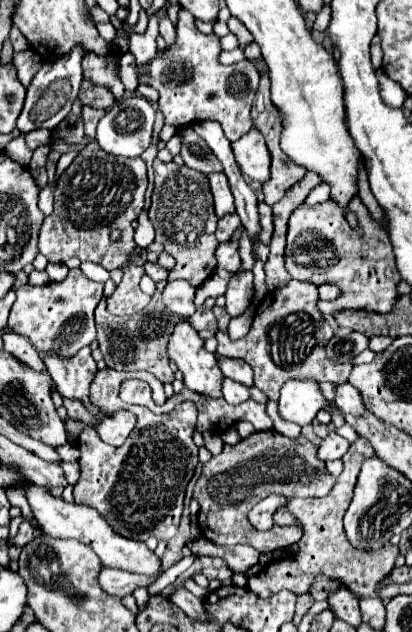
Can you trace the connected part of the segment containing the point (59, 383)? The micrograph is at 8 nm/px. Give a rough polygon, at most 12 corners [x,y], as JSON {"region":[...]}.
{"region":[[90,347],[70,359],[38,355],[64,397],[80,399],[90,413],[100,413],[88,399],[96,375]]}

